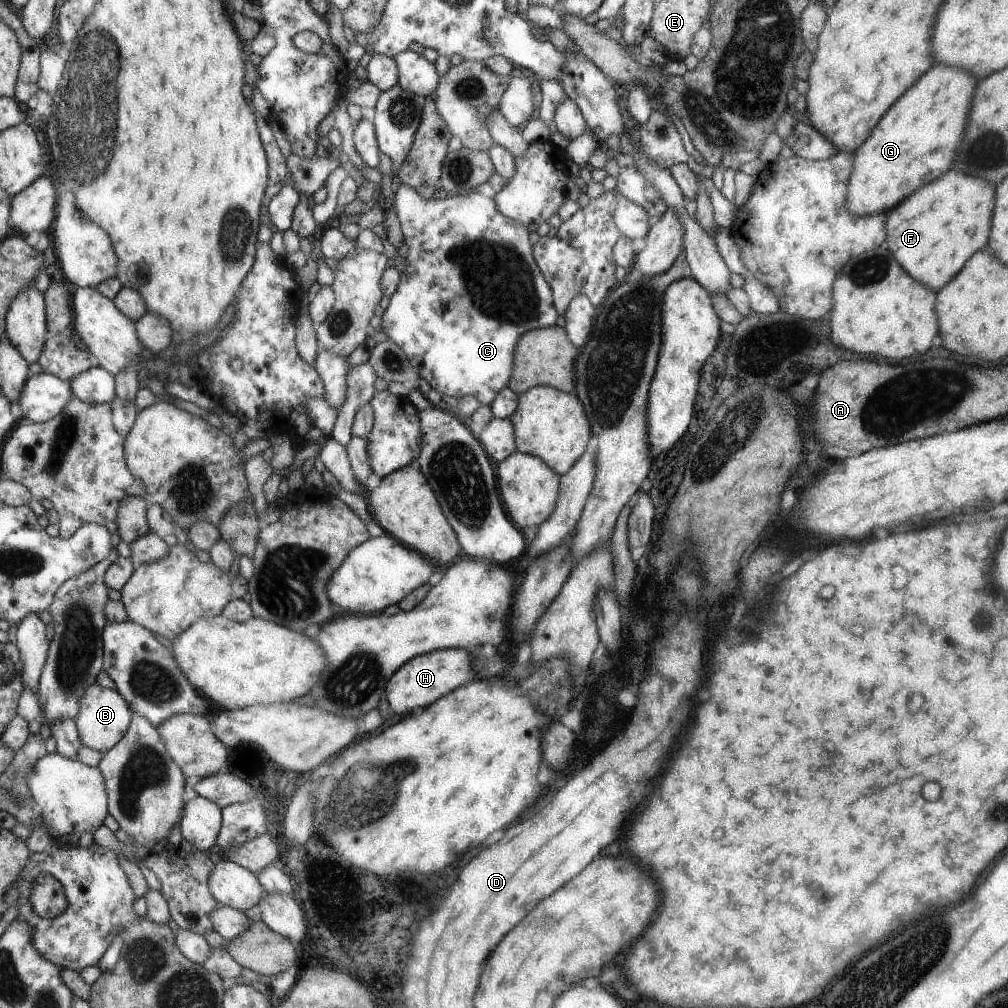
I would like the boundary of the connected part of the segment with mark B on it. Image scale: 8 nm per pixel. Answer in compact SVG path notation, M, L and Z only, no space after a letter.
M95 684L89 688L83 699L82 710L81 714L78 715L77 723L85 746L104 755L125 739L133 719L134 712L130 708L129 700L126 700L118 688L108 689Z

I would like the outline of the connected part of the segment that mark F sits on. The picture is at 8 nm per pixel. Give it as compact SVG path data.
M950 170L924 187L917 188L908 199L888 211L886 222L887 238L883 246L888 247L902 268L922 284L938 292L958 272L970 258L988 244L994 216L996 186L984 178L974 178L964 172Z

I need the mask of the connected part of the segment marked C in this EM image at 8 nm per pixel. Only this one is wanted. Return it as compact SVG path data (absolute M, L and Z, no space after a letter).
M401 183L394 195L393 206L396 208L397 216L401 222L403 238L409 246L406 258L408 266L401 274L397 292L384 302L382 332L387 334L404 351L412 366L418 371L420 378L427 380L431 388L440 392L441 396L452 396L452 398L459 399L470 395L476 397L482 405L491 405L498 394L506 388L512 376L514 351L521 336L534 329L541 329L542 326L554 326L558 320L557 308L554 308L554 304L552 304L553 289L549 281L545 279L544 273L536 268L537 260L532 258L532 244L528 240L529 228L520 221L503 215L492 197L477 192L434 200L423 197L415 188Z

